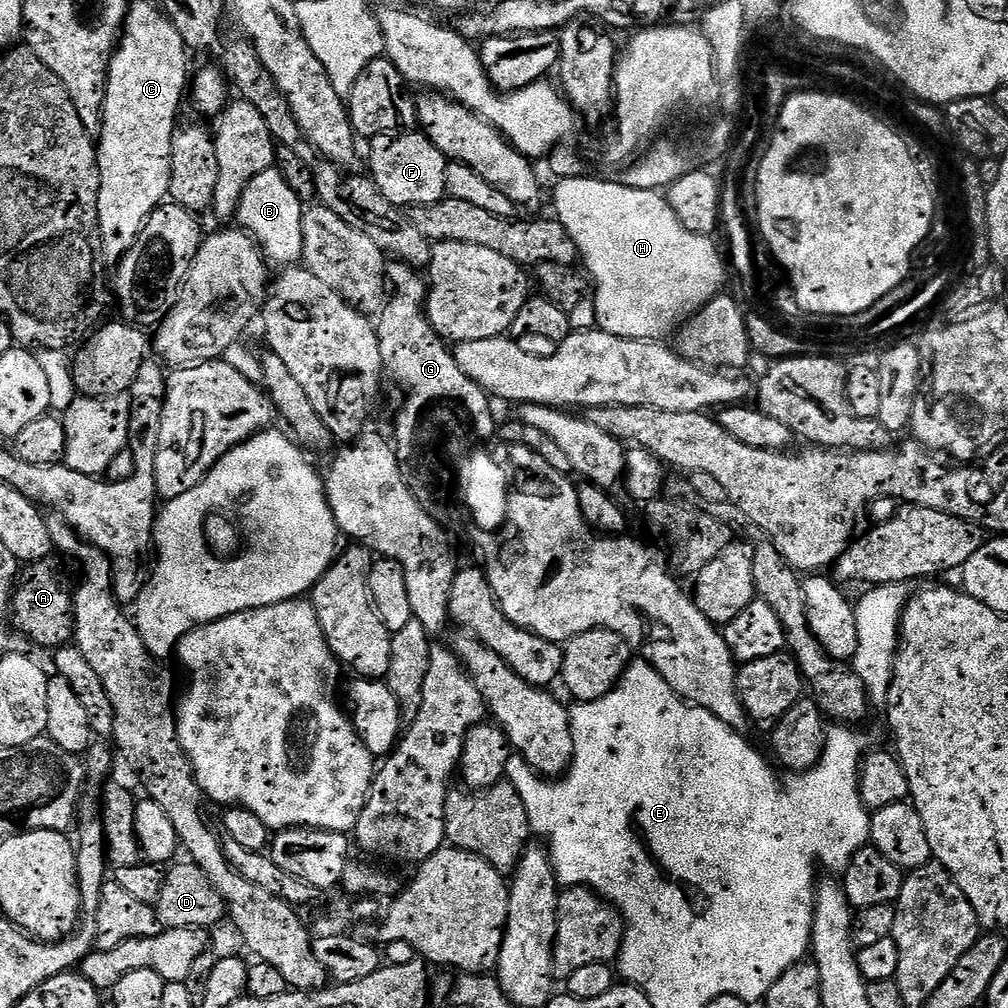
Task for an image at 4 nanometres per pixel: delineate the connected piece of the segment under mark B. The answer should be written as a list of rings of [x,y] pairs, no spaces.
[[[273,166],[267,168],[254,182],[250,182],[240,199],[240,210],[238,220],[241,220],[243,231],[249,236],[255,236],[256,243],[264,251],[264,259],[269,265],[276,264],[280,270],[287,270],[293,266],[299,265],[304,258],[304,213],[305,205],[300,202],[298,194],[294,192],[286,182],[286,178],[281,174],[279,167]]]

